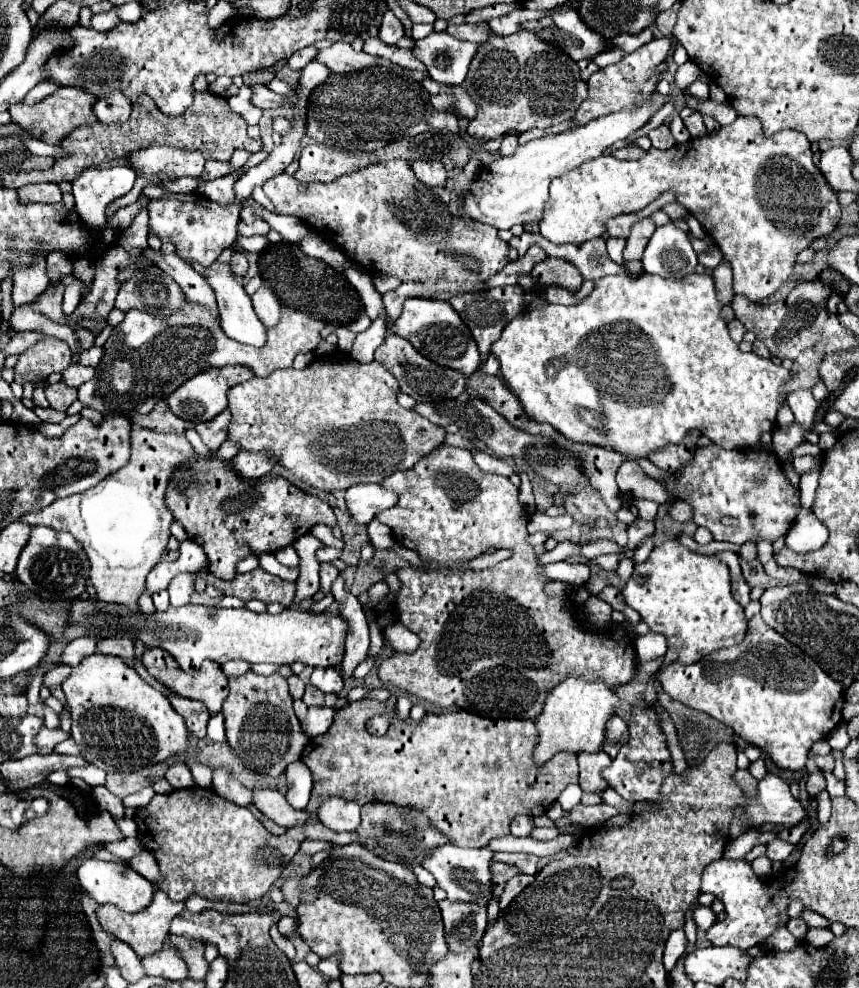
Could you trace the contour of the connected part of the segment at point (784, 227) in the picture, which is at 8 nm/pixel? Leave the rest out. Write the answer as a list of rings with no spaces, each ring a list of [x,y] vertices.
[[[739,116],[733,124],[721,126],[719,132],[691,142],[677,144],[669,150],[651,148],[641,160],[615,160],[613,156],[593,158],[579,168],[555,178],[551,182],[551,198],[539,222],[541,236],[553,244],[583,244],[605,232],[603,222],[619,214],[631,214],[651,204],[665,190],[677,194],[683,204],[707,230],[707,234],[721,248],[723,256],[733,268],[733,290],[753,302],[769,298],[789,278],[797,254],[811,244],[811,240],[827,236],[839,222],[837,194],[829,188],[825,176],[813,166],[811,144],[805,134],[795,130],[781,130],[773,136],[763,136],[761,122],[755,116]]]

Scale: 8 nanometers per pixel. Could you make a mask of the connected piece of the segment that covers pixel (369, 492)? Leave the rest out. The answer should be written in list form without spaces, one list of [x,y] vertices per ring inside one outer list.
[[[357,484],[347,488],[345,502],[357,524],[369,524],[377,512],[397,504],[397,492],[385,490],[381,484]]]

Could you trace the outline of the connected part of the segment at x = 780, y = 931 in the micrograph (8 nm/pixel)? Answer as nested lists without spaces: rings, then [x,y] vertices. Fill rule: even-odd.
[[[779,926],[779,928],[763,942],[763,946],[769,948],[769,950],[791,950],[791,948],[797,946],[797,942],[799,942],[799,940],[797,940],[785,926]]]

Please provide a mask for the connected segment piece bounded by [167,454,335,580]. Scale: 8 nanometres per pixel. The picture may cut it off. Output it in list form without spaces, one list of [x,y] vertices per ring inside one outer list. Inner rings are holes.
[[[195,454],[185,466],[179,466],[179,470],[173,472],[169,486],[167,486],[167,506],[173,514],[173,518],[187,530],[189,538],[203,546],[205,542],[205,554],[209,558],[211,574],[223,580],[235,578],[235,562],[241,560],[241,556],[247,554],[263,554],[273,552],[277,548],[293,544],[297,538],[307,534],[315,524],[323,522],[327,526],[335,526],[335,514],[327,502],[323,502],[317,496],[311,496],[297,486],[293,486],[283,476],[265,476],[257,482],[245,482],[245,478],[237,478],[233,470],[229,468],[229,460],[209,456],[203,458]]]

